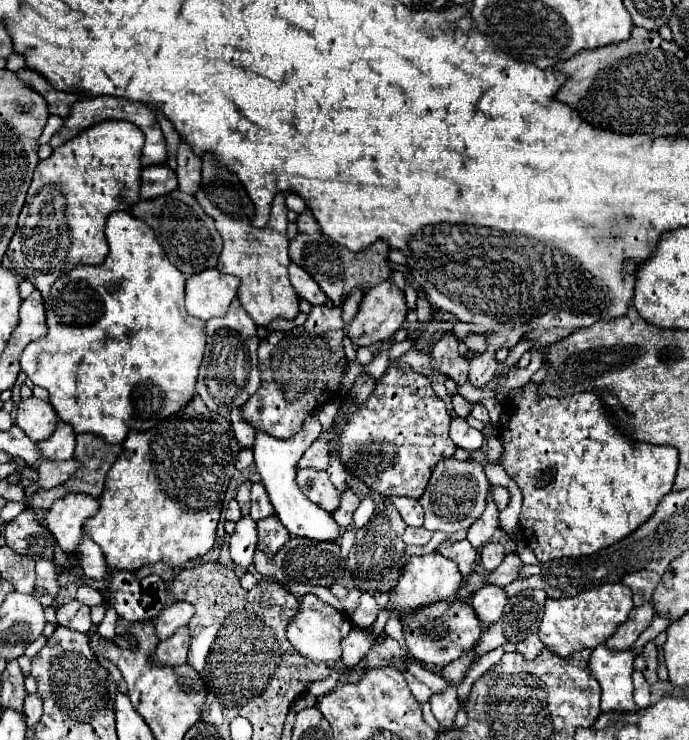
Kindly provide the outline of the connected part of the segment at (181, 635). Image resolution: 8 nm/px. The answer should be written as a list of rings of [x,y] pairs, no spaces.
[[[183,626],[171,638],[159,642],[149,660],[151,664],[159,666],[181,666],[187,662],[187,652],[189,652],[189,630],[187,626]]]

